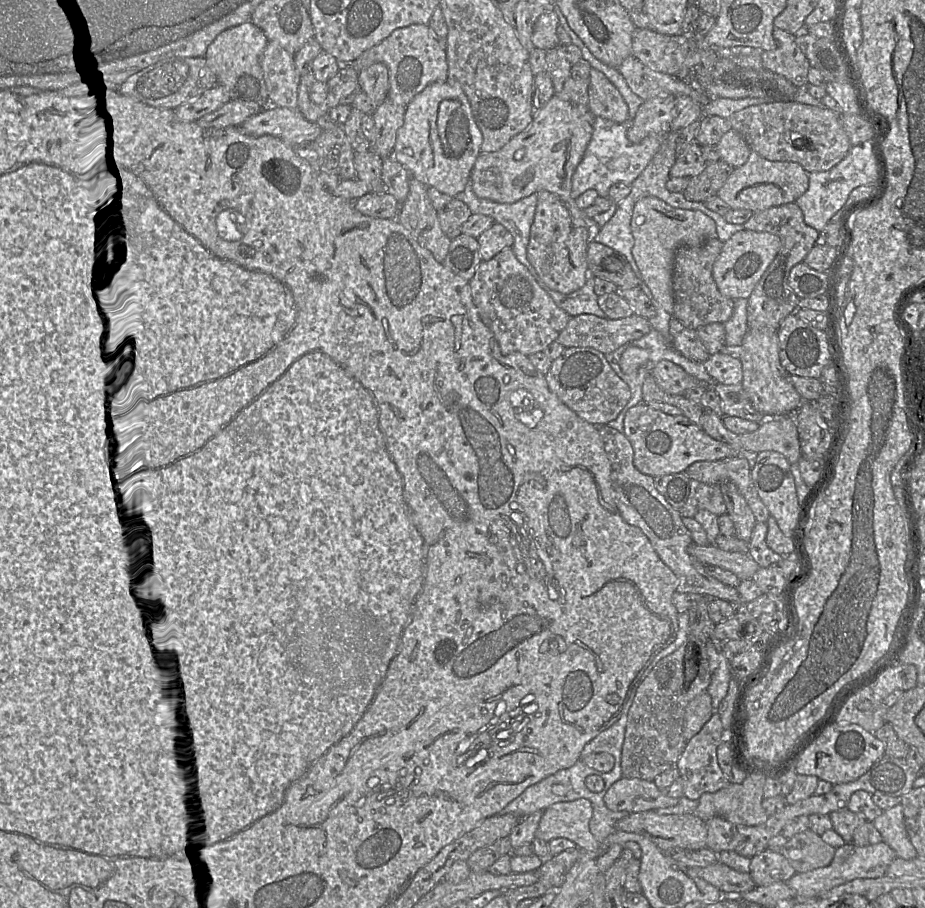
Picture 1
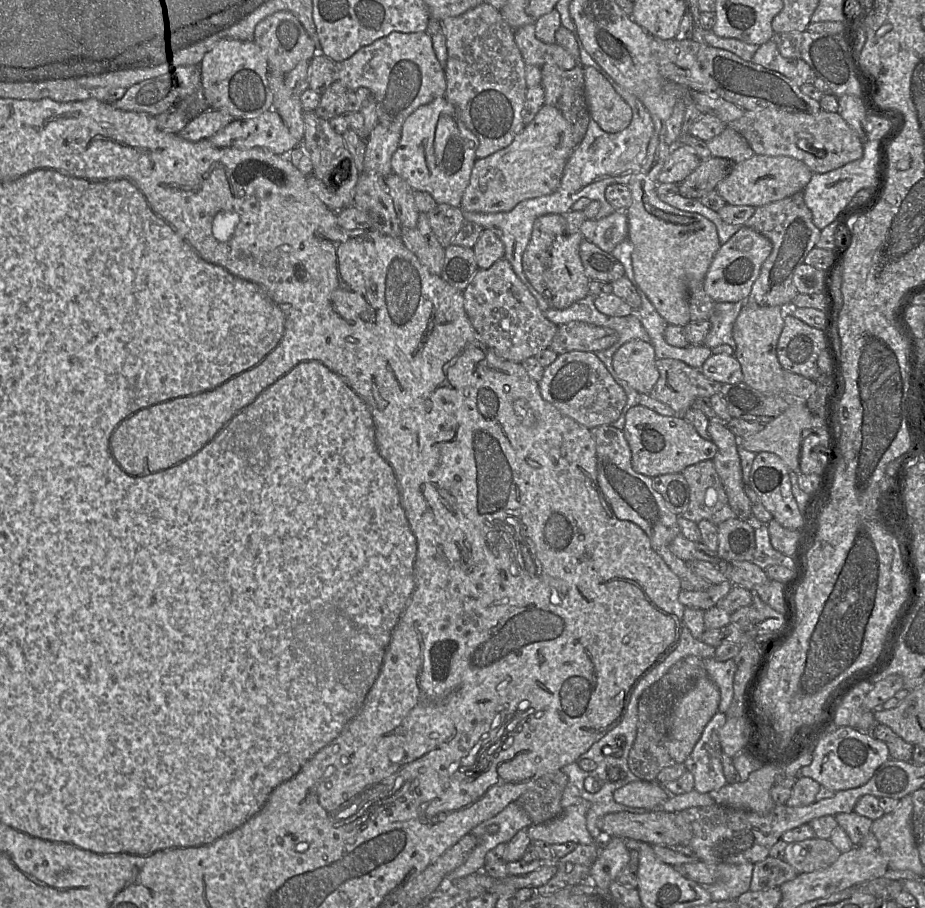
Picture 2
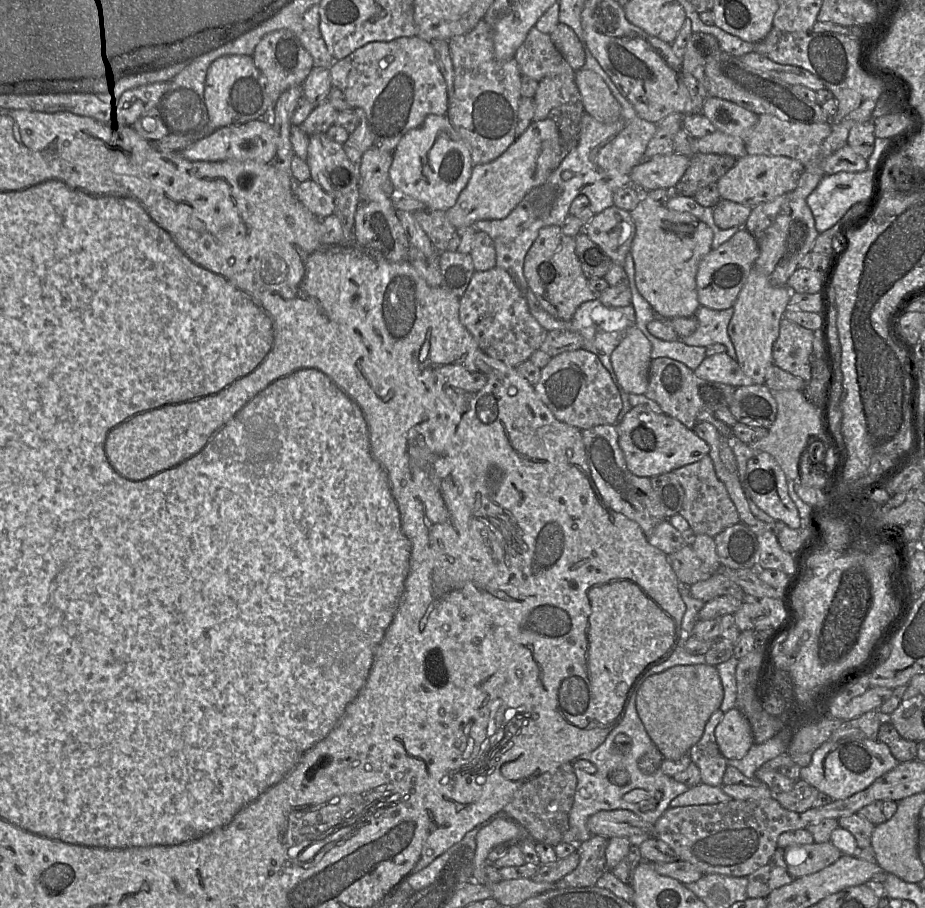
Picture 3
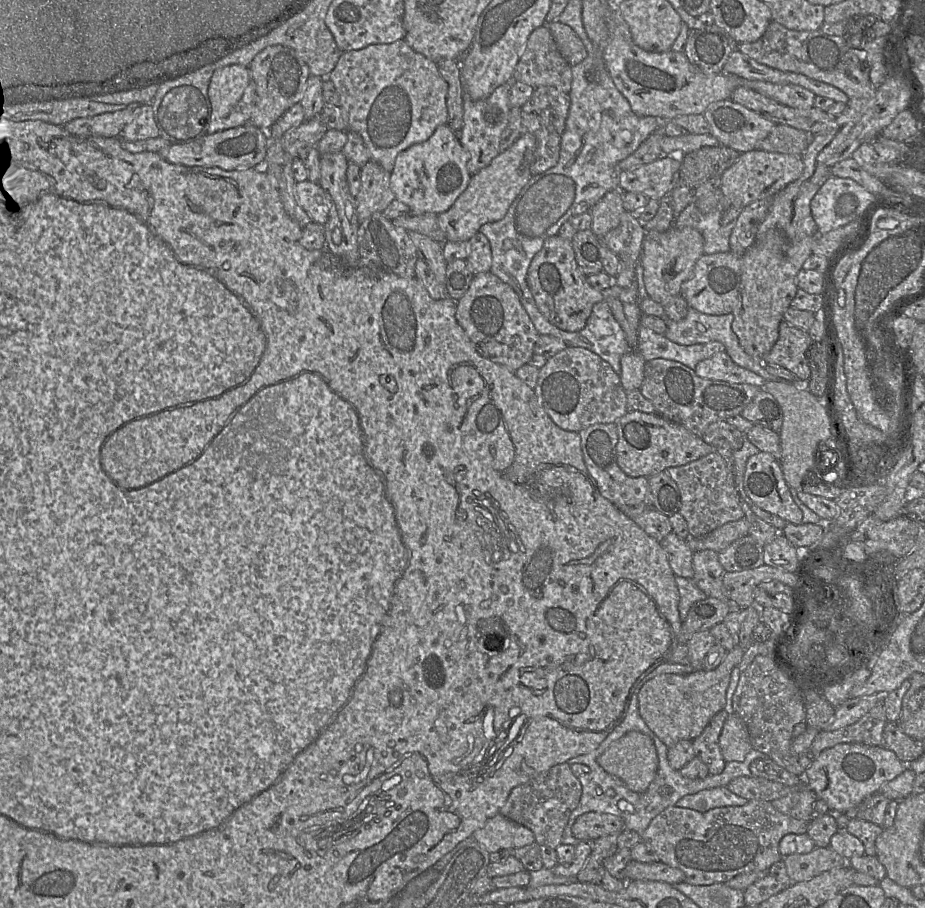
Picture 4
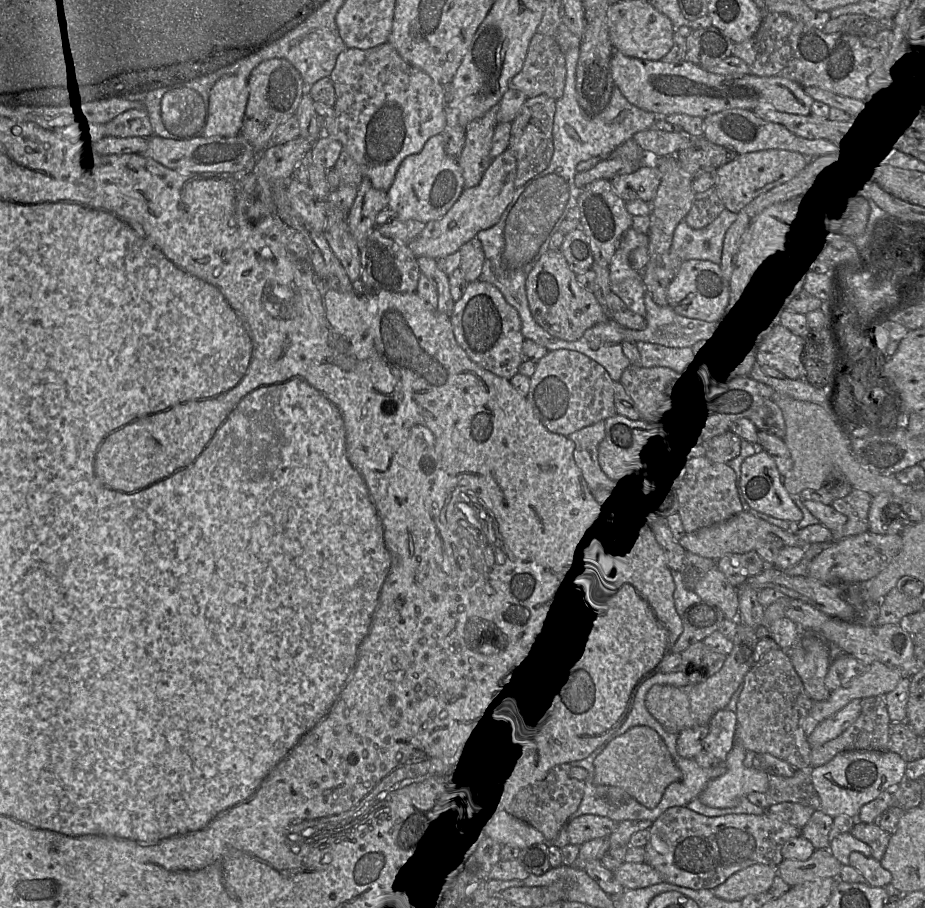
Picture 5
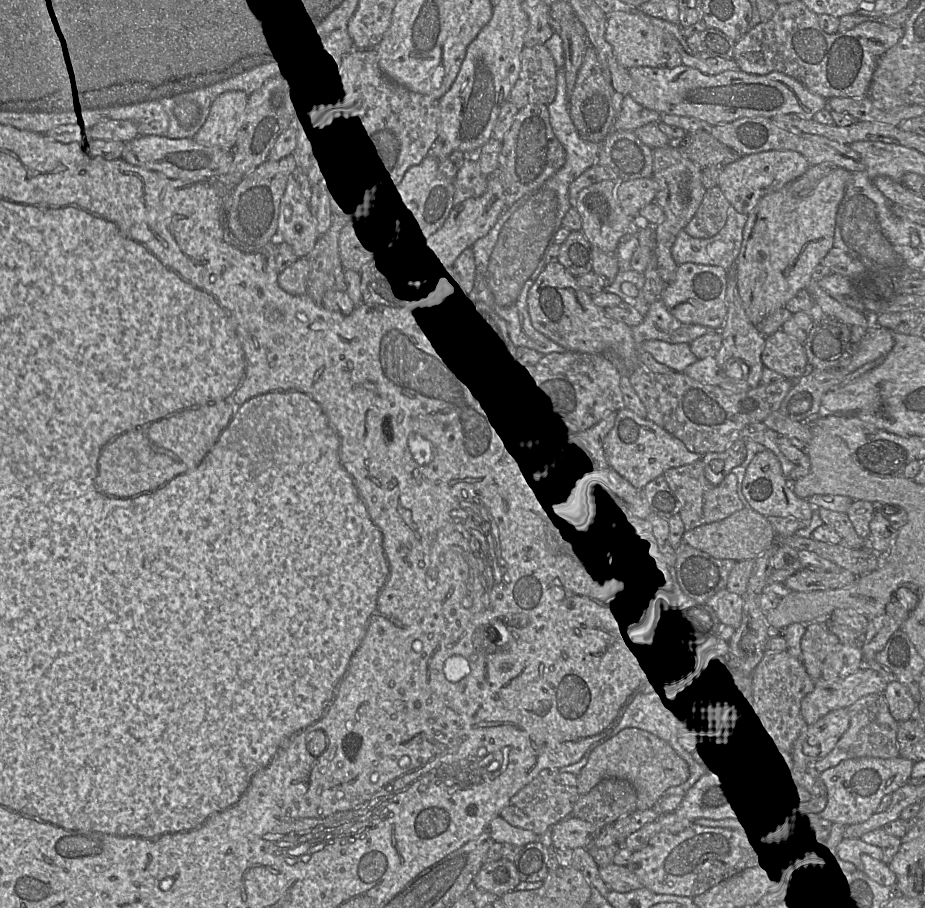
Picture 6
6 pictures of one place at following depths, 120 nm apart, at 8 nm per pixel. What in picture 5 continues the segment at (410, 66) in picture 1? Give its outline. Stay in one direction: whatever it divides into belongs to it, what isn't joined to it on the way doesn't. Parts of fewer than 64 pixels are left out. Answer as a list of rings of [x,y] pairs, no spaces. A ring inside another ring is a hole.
[[[388,42],[370,49],[347,48],[338,55],[335,67],[329,78],[332,81],[336,92],[336,102],[334,105],[335,115],[332,123],[323,131],[323,133],[333,137],[342,144],[342,150],[346,151],[353,158],[359,166],[362,176],[368,178],[374,188],[388,191],[393,184],[397,169],[401,162],[407,156],[419,153],[428,139],[437,134],[442,134],[446,124],[444,86],[435,81],[424,71],[404,61],[394,47]]]

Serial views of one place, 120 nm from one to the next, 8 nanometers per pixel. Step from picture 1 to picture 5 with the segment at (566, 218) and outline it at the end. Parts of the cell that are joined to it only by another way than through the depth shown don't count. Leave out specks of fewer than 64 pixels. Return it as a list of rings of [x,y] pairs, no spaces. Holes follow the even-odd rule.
[[[548,250],[537,261],[526,278],[526,294],[530,312],[535,322],[551,336],[576,341],[591,327],[610,320],[610,313],[597,301],[595,294],[585,290],[577,280],[577,275],[570,269],[561,251]]]

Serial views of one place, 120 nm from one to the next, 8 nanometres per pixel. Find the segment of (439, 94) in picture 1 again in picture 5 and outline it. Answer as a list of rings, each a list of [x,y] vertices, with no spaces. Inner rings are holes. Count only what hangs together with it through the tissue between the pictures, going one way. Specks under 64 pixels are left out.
[[[437,134],[428,139],[419,153],[409,155],[401,162],[393,184],[387,191],[388,207],[400,219],[413,219],[427,224],[431,220],[442,218],[464,189],[464,179],[458,159],[445,153],[444,136]]]

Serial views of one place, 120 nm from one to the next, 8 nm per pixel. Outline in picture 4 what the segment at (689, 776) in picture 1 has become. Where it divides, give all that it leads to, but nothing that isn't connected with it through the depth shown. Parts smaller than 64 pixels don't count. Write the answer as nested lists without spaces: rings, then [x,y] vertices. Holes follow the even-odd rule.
[[[723,709],[710,720],[703,732],[693,742],[695,757],[703,761],[710,775],[720,774],[725,768],[725,760],[719,746],[719,736],[728,713]]]

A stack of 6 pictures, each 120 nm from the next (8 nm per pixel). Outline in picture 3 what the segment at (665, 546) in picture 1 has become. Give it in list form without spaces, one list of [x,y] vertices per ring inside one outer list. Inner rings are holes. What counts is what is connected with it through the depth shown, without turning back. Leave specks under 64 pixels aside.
[[[598,425],[582,430],[581,434],[591,477],[602,499],[612,510],[638,523],[647,537],[659,523],[668,519],[664,515],[650,478],[636,476],[627,468],[618,443],[617,425]]]

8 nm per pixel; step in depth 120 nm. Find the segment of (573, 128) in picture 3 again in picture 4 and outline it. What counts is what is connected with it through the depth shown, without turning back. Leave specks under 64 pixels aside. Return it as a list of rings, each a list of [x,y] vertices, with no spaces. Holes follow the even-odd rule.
[[[552,86],[536,88],[531,98],[521,107],[522,134],[532,134],[537,142],[534,160],[530,166],[532,176],[543,173],[557,165],[561,137],[565,130],[569,108],[569,94]]]

